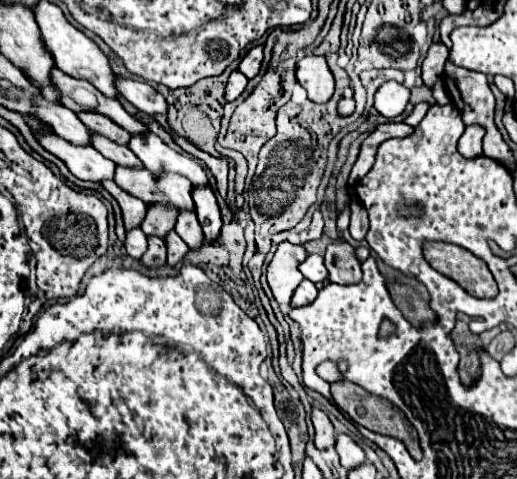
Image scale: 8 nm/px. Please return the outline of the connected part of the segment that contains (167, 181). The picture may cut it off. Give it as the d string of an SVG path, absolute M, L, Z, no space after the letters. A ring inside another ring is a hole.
M115 167L115 183L139 197L143 203L171 203L177 209L193 209L193 199L191 199L191 181L183 175L177 173L163 173L159 177L151 175L149 169L139 167Z

